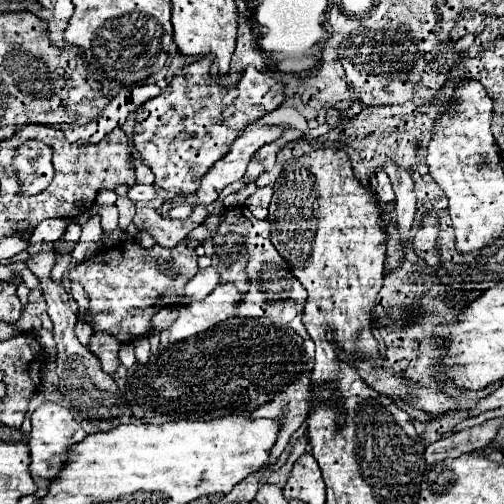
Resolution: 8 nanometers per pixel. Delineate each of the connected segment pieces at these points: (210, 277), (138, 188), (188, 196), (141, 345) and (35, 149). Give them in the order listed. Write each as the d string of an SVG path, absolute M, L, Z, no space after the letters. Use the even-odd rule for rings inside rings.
M208 267L208 269L200 269L184 287L184 297L188 301L200 301L204 299L208 293L212 293L216 289L216 285L220 283L220 277L216 273L216 269Z
M134 185L134 187L130 187L128 197L132 201L152 201L152 199L158 197L158 193L156 193L156 189L152 185L150 187L148 185Z
M276 125L258 127L258 129L254 129L254 131L244 131L244 133L234 141L234 145L230 147L230 153L226 153L226 157L224 157L218 165L214 165L214 167L210 169L210 173L206 173L206 177L202 177L200 187L198 187L198 193L178 193L178 195L174 195L174 197L170 197L170 199L166 199L166 201L168 201L172 207L176 207L176 205L208 205L208 203L214 203L214 201L218 199L220 191L222 191L226 185L230 185L230 183L238 181L240 177L244 177L246 167L248 167L252 155L254 155L262 145L266 145L266 143L278 139L282 133L284 133L284 129L282 129L282 127L276 127Z
M147 338L135 340L135 357L139 364L144 365L148 362L150 356L150 343Z
M36 139L24 141L20 147L16 147L12 167L18 175L18 185L22 195L36 195L44 191L54 177L50 145ZM44 159L46 159L46 165L44 165Z

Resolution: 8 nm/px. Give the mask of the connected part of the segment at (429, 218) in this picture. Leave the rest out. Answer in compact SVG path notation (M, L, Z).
M424 215L422 225L414 237L414 251L420 255L428 265L438 265L438 247L436 247L436 237L438 237L438 221L434 215Z

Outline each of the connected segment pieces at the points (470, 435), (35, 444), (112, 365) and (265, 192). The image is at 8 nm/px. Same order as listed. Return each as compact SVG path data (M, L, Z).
M490 419L484 425L476 425L470 429L464 429L460 433L452 433L450 437L444 437L436 443L430 443L426 447L426 461L428 463L436 463L436 461L444 461L448 457L458 457L462 453L470 453L470 451L482 451L496 435L498 425L502 423L502 419Z
M44 403L32 413L32 431L28 439L30 447L30 473L38 475L42 479L54 479L56 463L62 463L66 459L66 449L70 449L74 443L80 443L86 437L86 431L80 423L68 413L66 407L58 403Z
M94 333L92 339L90 339L90 351L100 359L102 369L106 373L114 373L120 367L120 359L118 359L120 343L112 335L108 335L108 333Z
M264 187L264 189L256 189L254 195L250 195L246 199L246 207L258 217L264 219L268 215L268 205L270 205L270 197L272 197L272 187Z

